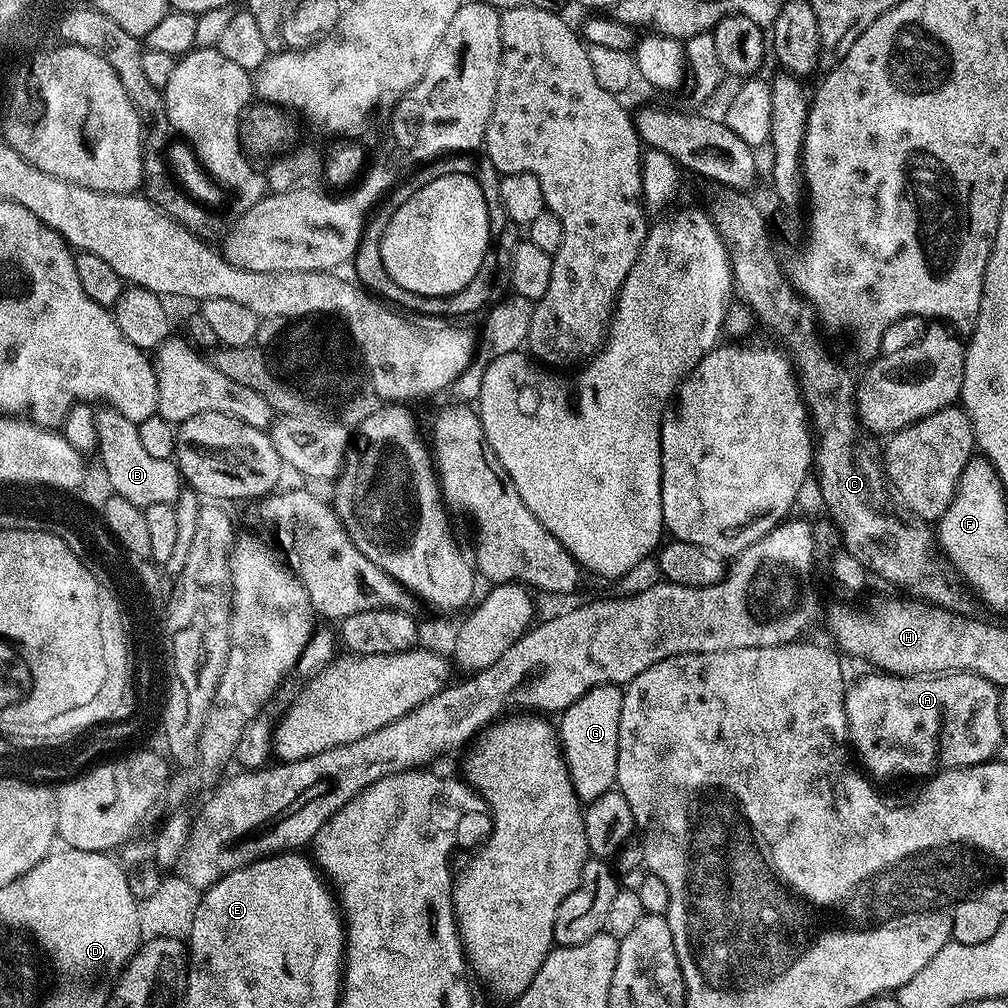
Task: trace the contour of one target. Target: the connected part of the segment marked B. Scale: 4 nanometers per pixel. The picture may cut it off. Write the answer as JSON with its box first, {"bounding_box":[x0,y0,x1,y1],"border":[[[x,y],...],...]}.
{"bounding_box":[95,407,182,508],"border":[[[101,407],[95,409],[96,443],[98,459],[104,465],[109,479],[108,488],[139,508],[154,504],[175,505],[182,487],[182,477],[175,459],[163,460],[149,455],[142,446],[137,424],[114,407]]]}

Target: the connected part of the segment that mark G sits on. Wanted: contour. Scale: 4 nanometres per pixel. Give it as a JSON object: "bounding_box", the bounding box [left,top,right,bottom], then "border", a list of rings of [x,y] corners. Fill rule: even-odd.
{"bounding_box":[558,684,624,802],"border":[[[600,684],[563,709],[558,723],[558,739],[572,786],[581,802],[592,801],[613,791],[618,770],[618,718],[622,718],[624,688]]]}

